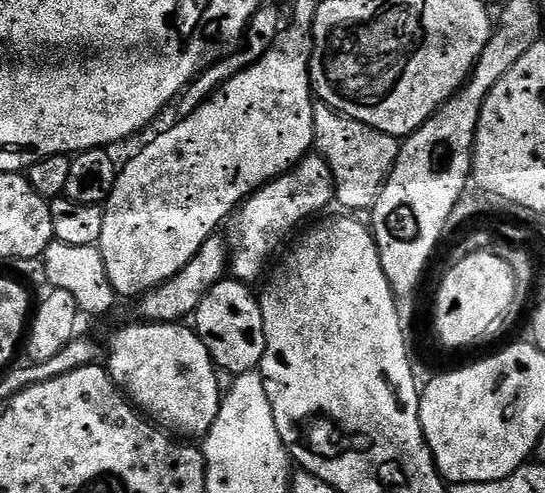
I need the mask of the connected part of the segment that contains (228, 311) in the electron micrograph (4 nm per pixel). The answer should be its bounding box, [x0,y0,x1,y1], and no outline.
[195,279,265,374]

